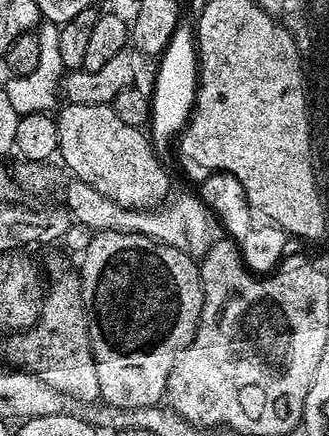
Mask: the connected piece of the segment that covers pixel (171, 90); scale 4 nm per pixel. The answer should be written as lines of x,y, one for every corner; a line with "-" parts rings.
186,19
181,20
176,31
173,32
172,39
168,47
160,55
158,71
154,89
151,92
151,112
148,122
150,130
151,144
159,158
165,156
170,151
170,143
184,129
189,122
193,112
194,100
197,97
198,87
198,55
196,42
196,29

